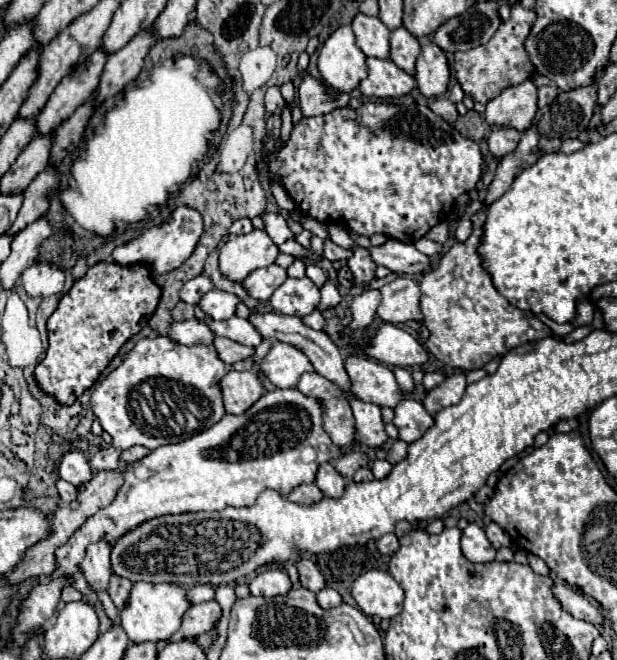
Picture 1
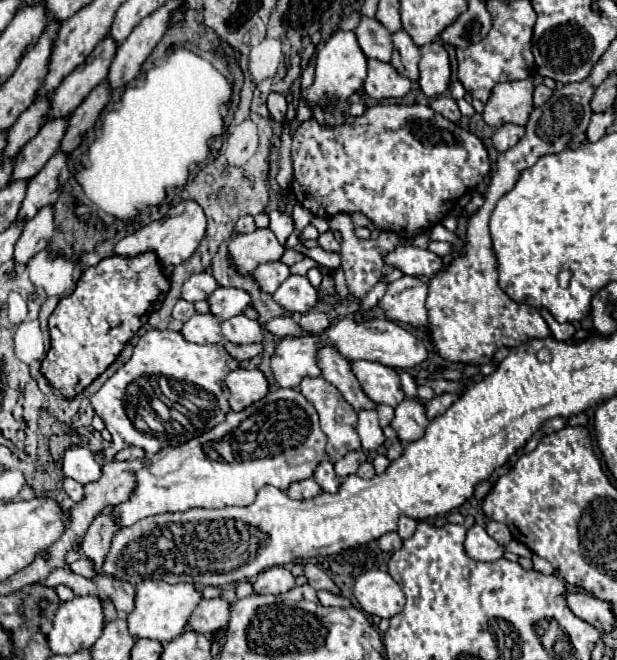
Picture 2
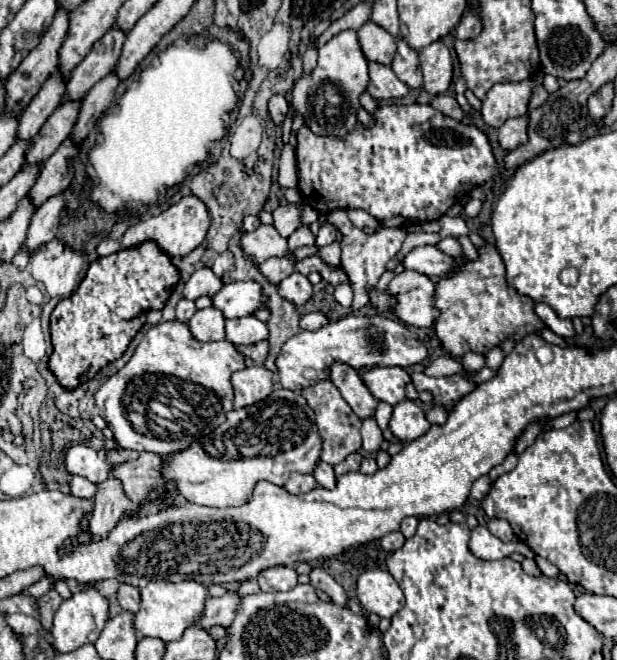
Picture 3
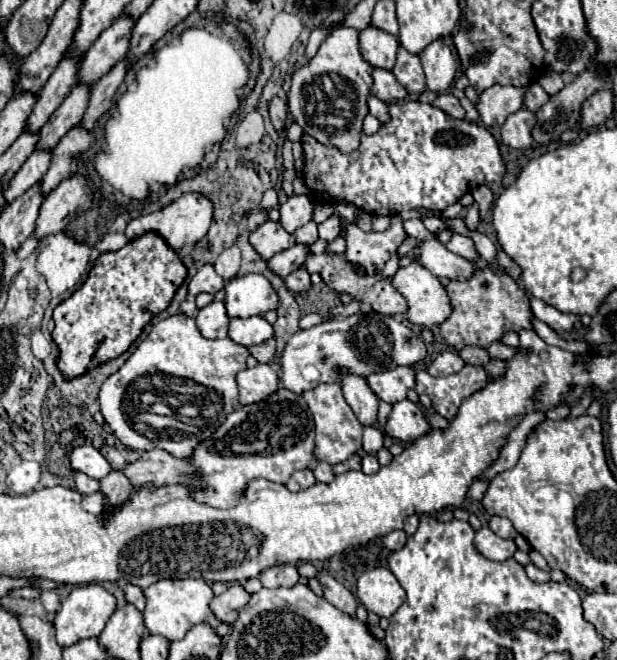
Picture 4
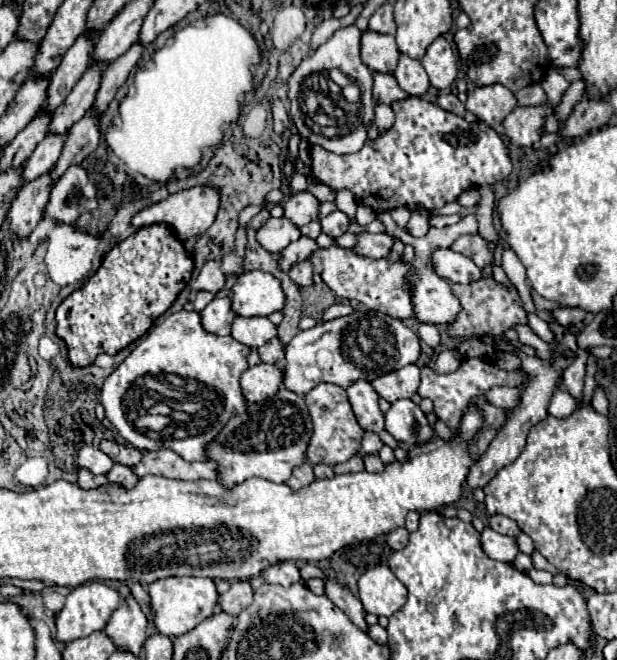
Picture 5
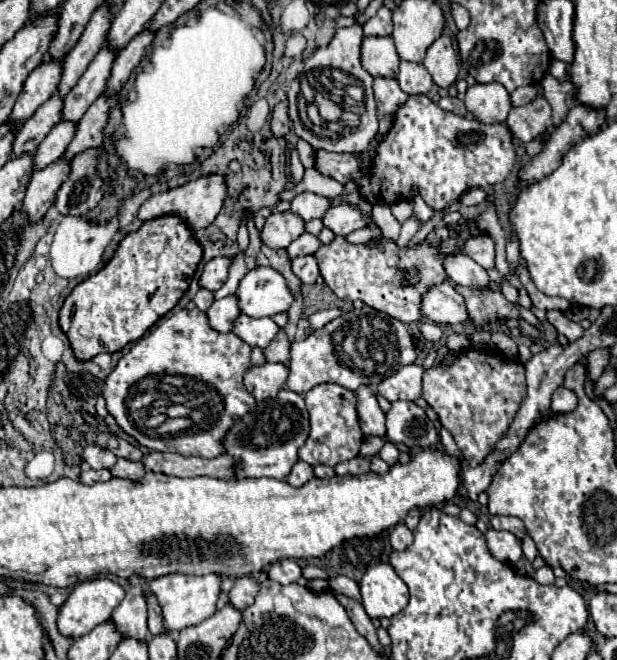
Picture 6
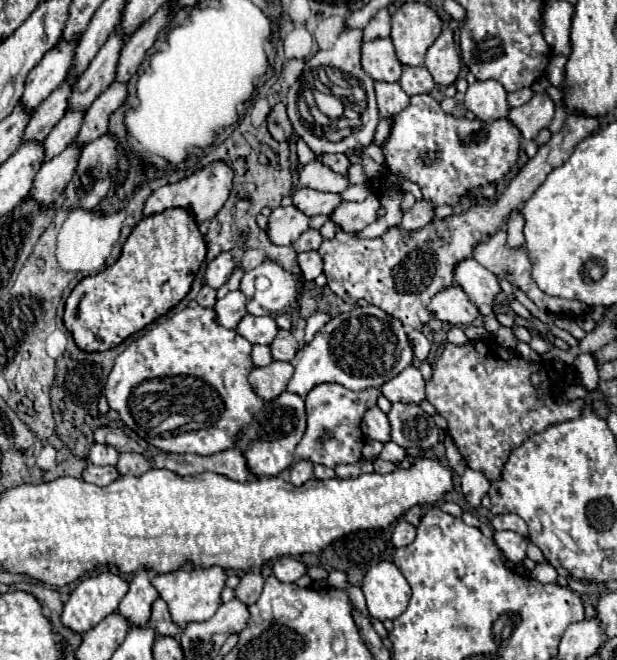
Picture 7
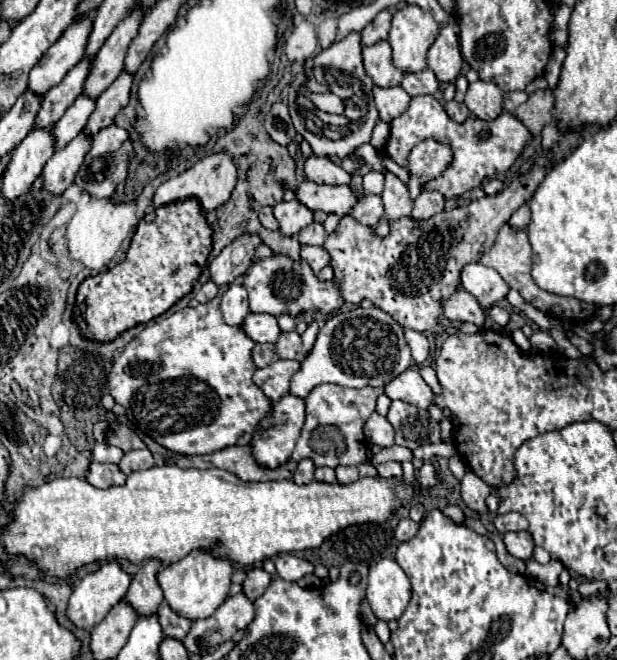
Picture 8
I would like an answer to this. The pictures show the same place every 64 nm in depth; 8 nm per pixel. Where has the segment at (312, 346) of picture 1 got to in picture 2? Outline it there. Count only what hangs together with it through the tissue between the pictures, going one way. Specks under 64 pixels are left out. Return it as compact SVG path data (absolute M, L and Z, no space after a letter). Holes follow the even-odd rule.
M276 316L264 324L264 328L278 336L278 338L300 338L300 336L310 336L312 332L306 332L292 316ZM320 346L316 352L316 362L322 370L322 378L334 384L354 406L354 410L374 408L374 404L364 396L364 392L360 392L360 384L356 384L356 378L350 370L350 362L342 358L342 354L334 346Z

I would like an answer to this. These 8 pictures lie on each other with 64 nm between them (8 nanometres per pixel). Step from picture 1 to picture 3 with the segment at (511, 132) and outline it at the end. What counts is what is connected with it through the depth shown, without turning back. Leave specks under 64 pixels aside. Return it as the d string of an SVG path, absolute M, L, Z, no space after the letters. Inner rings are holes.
M528 116L506 120L504 126L498 130L498 142L500 142L500 146L504 150L512 150L518 144L522 144L526 140L526 126L528 126Z

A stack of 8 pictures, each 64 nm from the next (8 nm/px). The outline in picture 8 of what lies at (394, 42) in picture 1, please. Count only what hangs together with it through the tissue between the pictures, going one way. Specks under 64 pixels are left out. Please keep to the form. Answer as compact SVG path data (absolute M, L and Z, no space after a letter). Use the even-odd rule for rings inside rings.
M426 68L426 70L422 70L422 72L408 72L408 74L404 74L402 88L404 88L410 96L434 94L434 92L438 90L438 80L436 80L434 72Z

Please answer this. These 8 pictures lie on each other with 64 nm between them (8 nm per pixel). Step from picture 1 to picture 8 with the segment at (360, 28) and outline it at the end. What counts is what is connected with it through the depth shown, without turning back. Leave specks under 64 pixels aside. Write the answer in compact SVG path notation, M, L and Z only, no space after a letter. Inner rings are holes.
M388 40L376 42L372 46L362 48L364 58L364 70L374 80L376 86L398 86L404 78L404 72L398 70L392 62L392 48Z

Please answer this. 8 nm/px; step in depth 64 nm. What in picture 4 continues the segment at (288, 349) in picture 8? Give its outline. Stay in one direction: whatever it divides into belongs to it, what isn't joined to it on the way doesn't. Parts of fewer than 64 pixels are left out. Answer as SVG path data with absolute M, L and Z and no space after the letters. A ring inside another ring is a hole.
M270 338L270 340L266 340L264 344L256 344L256 346L250 346L248 348L248 352L258 360L258 362L272 362L272 358L274 358L274 348L276 348L276 342Z

